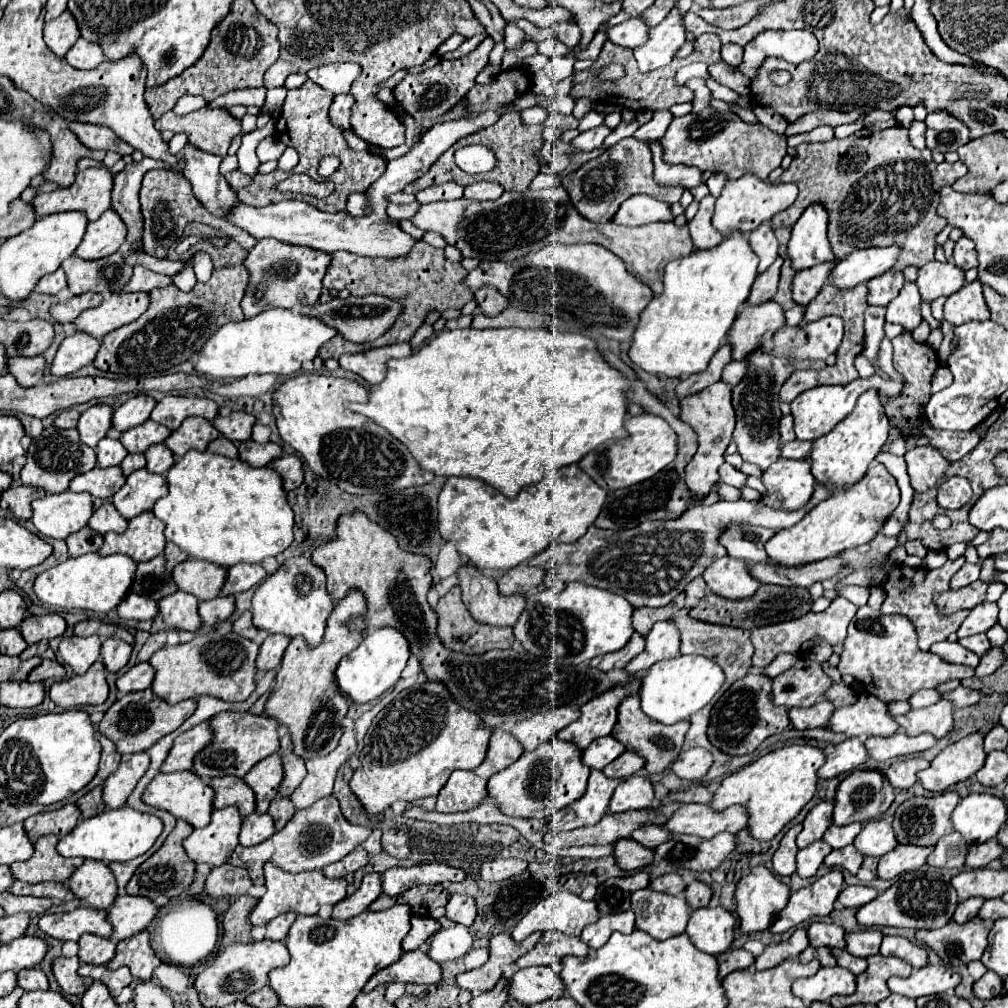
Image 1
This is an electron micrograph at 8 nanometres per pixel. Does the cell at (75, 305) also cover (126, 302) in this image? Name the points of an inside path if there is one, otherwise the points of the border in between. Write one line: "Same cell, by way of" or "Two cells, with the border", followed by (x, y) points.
Two cells, with the border (71, 326), (72, 322), (83, 311), (99, 306), (105, 296)

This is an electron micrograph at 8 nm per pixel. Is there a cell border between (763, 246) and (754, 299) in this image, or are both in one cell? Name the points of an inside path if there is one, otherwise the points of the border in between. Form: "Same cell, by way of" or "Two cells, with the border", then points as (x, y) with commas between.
Two cells, with the border (758, 274), (767, 271), (767, 269), (769, 269), (769, 267), (771, 267), (771, 265), (773, 265), (773, 263), (778, 259), (778, 256)

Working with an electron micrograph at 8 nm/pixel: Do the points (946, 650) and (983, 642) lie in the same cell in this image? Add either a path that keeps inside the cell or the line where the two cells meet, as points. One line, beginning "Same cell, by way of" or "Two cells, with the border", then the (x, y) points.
Two cells, with the border (958, 642), (963, 647), (966, 647), (967, 649), (970, 649), (973, 653), (976, 653), (980, 658)

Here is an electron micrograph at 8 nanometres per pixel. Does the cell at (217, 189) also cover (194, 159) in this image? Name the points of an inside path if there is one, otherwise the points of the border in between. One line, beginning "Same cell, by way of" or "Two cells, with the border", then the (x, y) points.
Same cell, by way of (200, 176)

